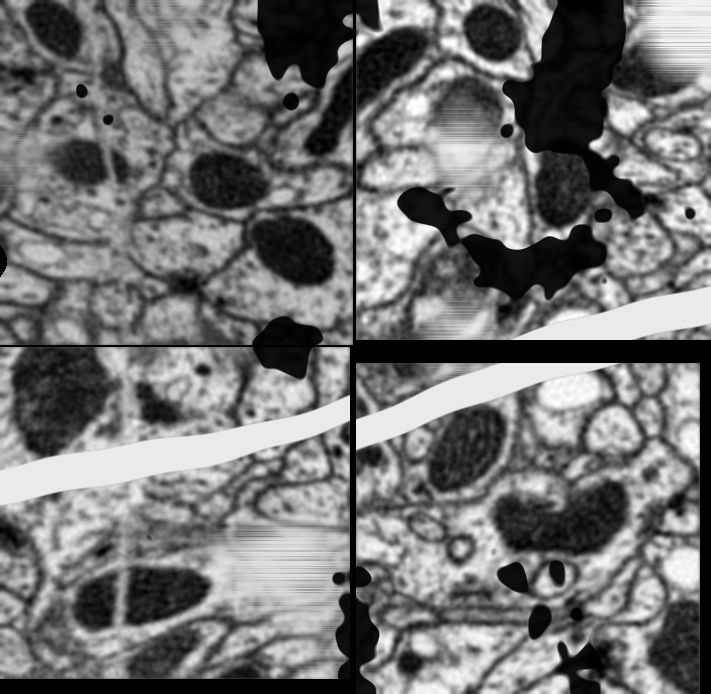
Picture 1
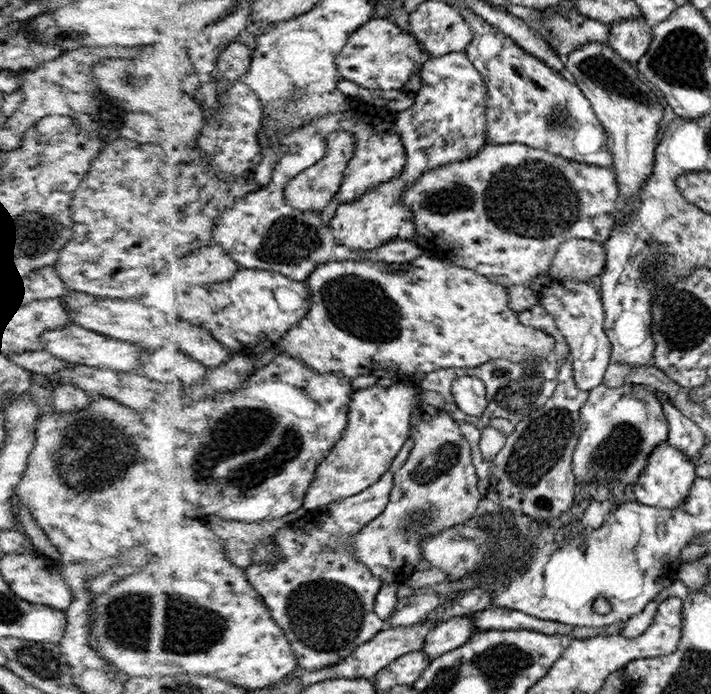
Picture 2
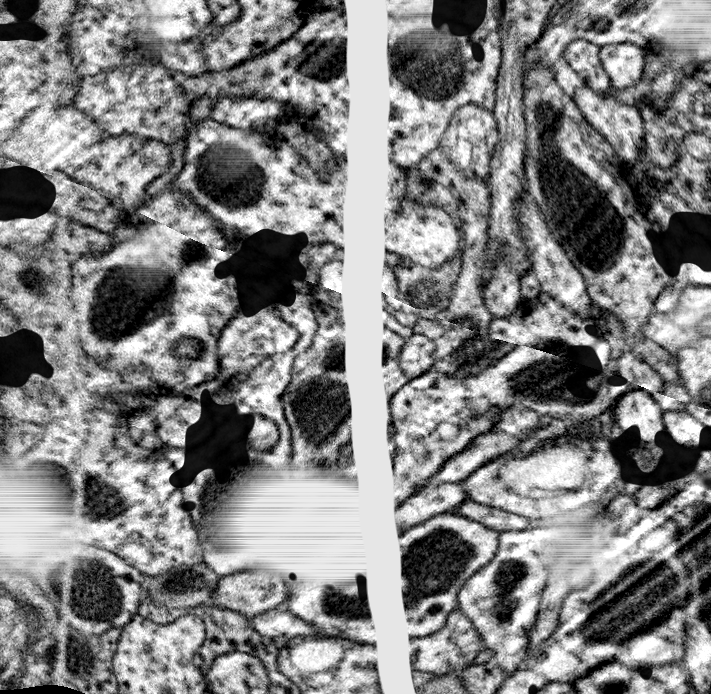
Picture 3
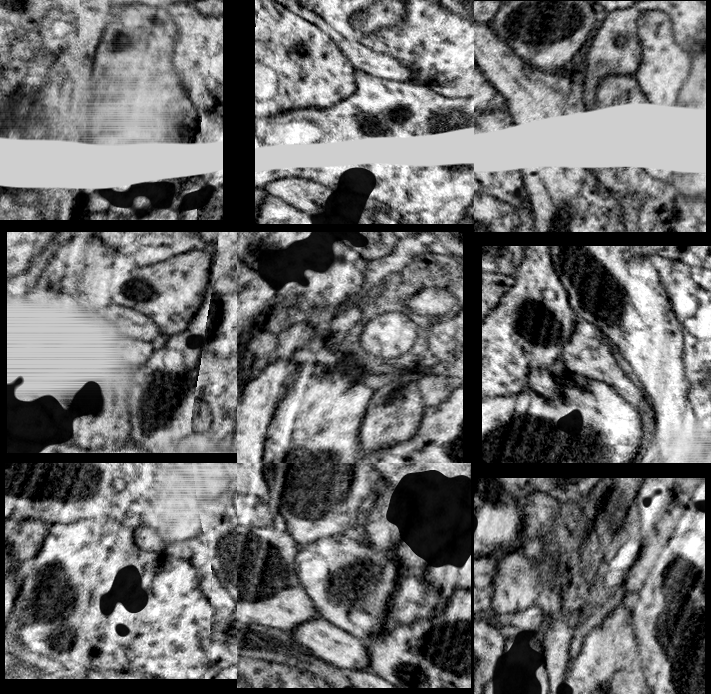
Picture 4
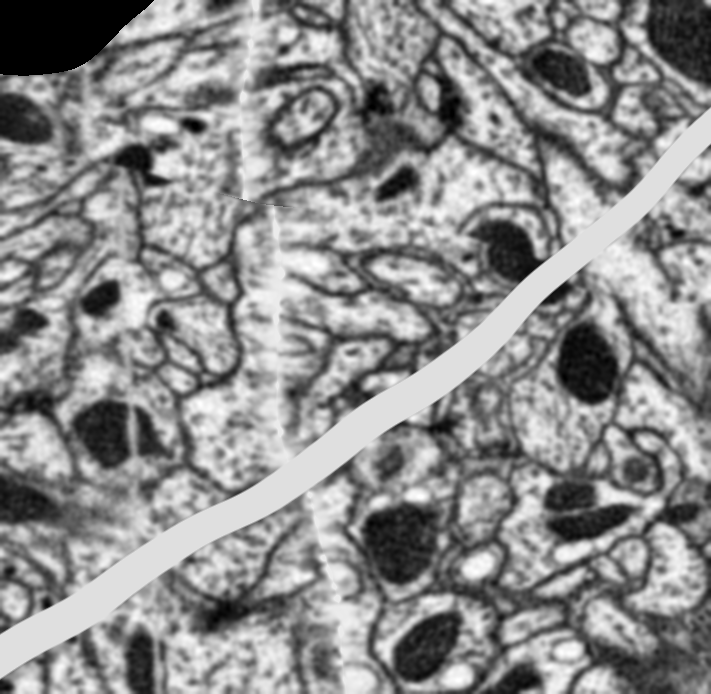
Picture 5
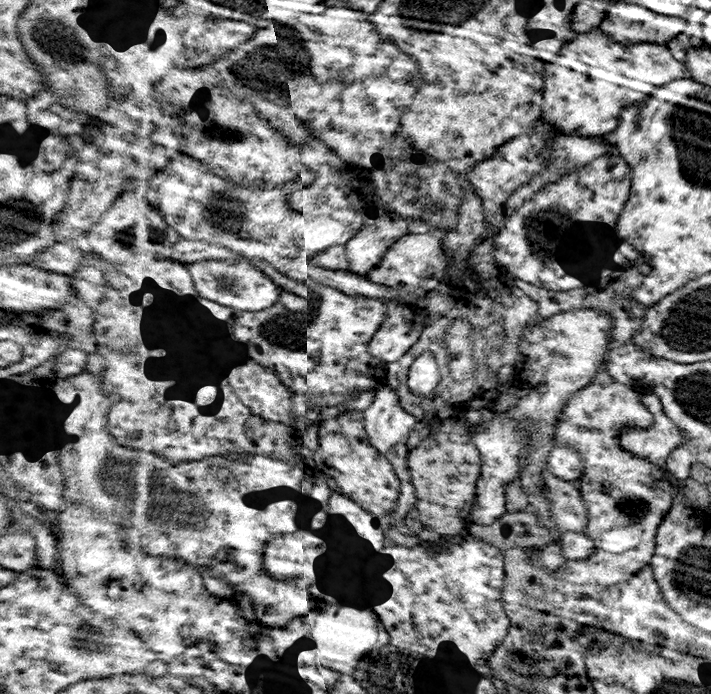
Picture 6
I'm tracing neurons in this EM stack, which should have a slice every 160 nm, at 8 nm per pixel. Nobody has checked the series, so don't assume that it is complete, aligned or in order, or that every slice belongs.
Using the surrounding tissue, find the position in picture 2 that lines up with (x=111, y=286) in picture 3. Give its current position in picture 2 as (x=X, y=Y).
(x=228, y=417)

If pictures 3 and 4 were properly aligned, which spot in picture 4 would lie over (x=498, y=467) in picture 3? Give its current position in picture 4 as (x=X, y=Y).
(x=495, y=551)

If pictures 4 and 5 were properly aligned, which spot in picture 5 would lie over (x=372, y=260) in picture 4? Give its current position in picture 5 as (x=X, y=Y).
(x=436, y=313)

